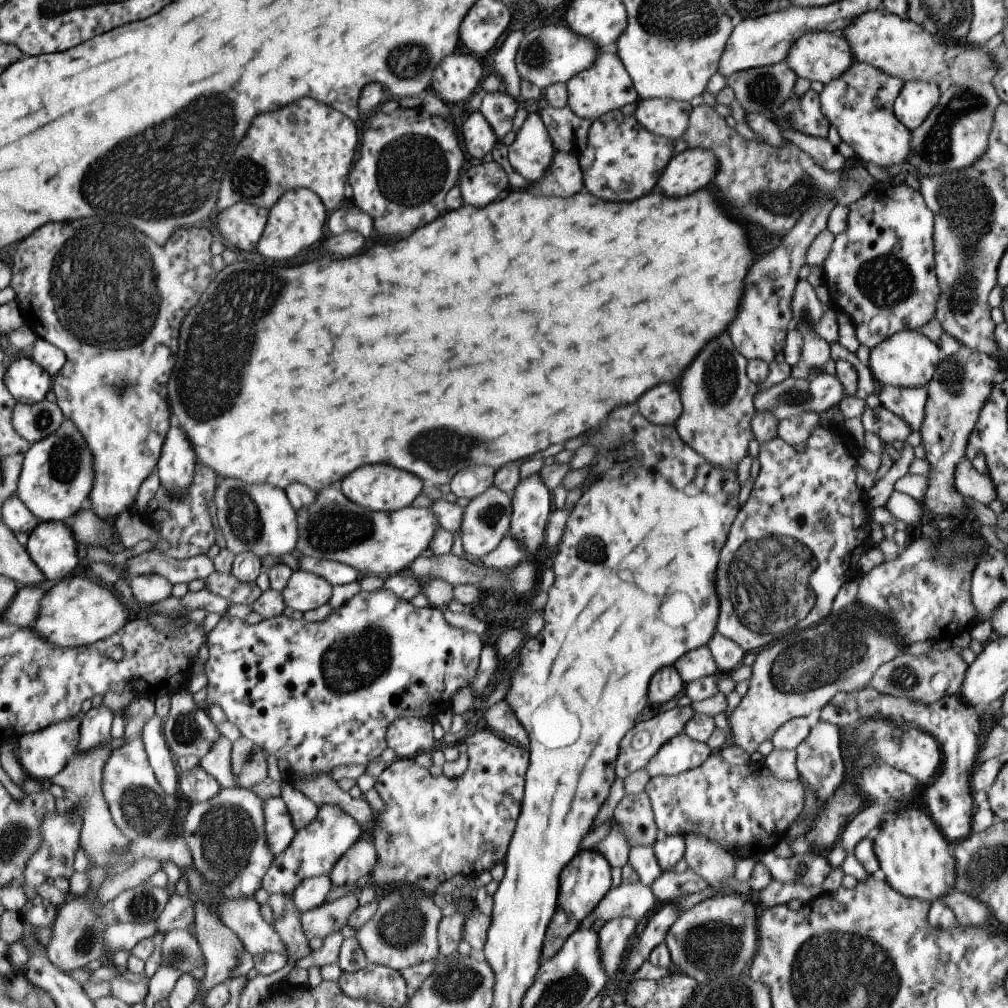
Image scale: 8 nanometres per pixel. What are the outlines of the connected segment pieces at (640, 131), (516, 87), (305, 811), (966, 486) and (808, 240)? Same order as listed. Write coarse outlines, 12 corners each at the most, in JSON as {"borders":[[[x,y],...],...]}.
{"borders":[[[612,110],[579,154],[596,198],[654,190],[674,140]],[[524,32],[508,34],[492,60],[502,89],[520,95],[522,79],[515,58]],[[289,781],[282,782],[286,803],[296,831],[306,828],[319,806]],[[970,459],[954,471],[956,490],[988,506],[996,500],[989,474]],[[828,196],[748,270],[728,334],[770,364],[793,322],[808,248],[826,229]]]}

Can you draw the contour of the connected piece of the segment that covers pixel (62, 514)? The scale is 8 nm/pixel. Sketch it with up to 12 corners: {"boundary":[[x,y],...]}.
{"boundary":[[72,420],[31,445],[16,496],[39,522],[69,522],[94,484]]}

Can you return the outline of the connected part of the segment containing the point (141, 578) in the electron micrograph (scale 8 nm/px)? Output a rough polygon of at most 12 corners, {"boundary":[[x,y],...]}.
{"boundary":[[158,574],[128,581],[135,600],[152,605],[171,596],[173,584]]}

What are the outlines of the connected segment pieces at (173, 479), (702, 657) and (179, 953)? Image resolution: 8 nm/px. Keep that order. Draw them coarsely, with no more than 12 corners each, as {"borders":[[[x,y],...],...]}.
{"borders":[[[173,422],[157,464],[160,484],[184,496],[197,461],[188,436]],[[708,646],[686,652],[674,666],[685,683],[718,674]],[[172,930],[160,941],[161,966],[181,975],[206,968],[196,935]]]}

